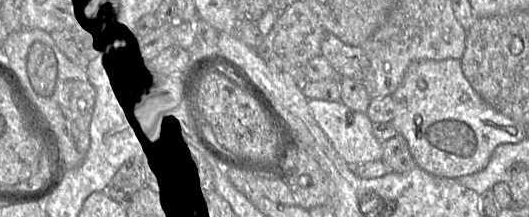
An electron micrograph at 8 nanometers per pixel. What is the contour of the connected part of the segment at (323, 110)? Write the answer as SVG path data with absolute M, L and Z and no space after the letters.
M308 100L308 108L335 151L350 166L379 161L383 155L383 143L372 133L372 122L365 113L349 109L341 101Z

